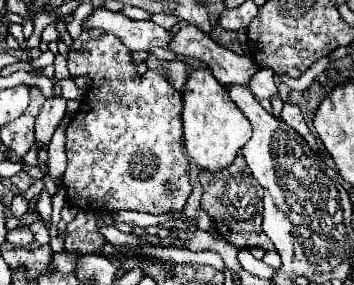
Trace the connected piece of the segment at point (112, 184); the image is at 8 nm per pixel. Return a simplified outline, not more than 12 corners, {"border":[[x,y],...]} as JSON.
{"border":[[111,33],[69,51],[69,203],[183,211],[183,95]]}

